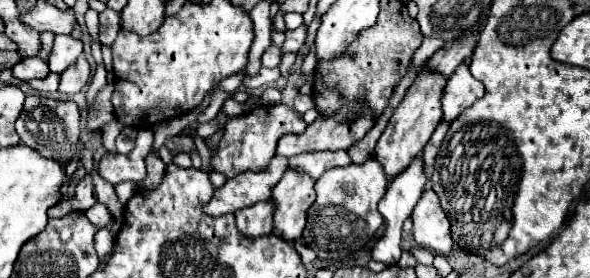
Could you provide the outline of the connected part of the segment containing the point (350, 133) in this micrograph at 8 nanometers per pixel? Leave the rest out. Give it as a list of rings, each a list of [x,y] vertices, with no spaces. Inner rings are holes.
[[[346,103],[340,111],[336,111],[332,117],[318,117],[312,125],[306,127],[302,135],[284,135],[278,141],[276,155],[292,157],[300,153],[310,153],[310,151],[338,151],[338,149],[350,149],[356,141],[360,141],[374,125],[372,121],[372,111],[364,103]]]

